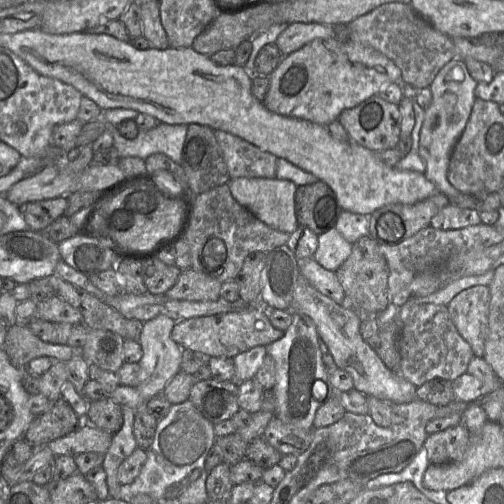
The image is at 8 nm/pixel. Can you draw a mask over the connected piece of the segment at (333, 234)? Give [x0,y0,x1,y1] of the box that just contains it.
[314,227,353,272]

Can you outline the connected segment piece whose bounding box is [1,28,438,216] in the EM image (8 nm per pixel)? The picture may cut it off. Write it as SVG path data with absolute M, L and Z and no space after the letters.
M40 28L28 29L1 36L1 46L22 58L31 68L43 76L60 80L76 88L83 96L93 100L101 110L125 108L155 117L159 122L176 124L199 124L238 136L263 151L283 158L313 174L326 183L335 193L343 211L372 215L388 204L414 204L436 192L437 187L425 174L400 170L384 164L378 154L357 144L335 139L327 126L308 120L283 116L269 111L264 103L252 94L253 76L238 65L219 65L210 56L191 47L145 50L135 48L129 41L122 41L107 34L76 32L49 34Z

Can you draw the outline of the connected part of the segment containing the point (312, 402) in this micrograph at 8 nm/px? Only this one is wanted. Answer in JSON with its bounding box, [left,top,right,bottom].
[267,311,338,429]

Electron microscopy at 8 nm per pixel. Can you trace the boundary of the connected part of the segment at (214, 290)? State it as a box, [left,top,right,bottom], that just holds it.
[165,268,222,301]

